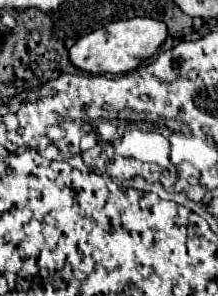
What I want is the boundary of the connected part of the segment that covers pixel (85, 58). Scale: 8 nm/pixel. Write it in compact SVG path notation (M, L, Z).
M130 18L130 20L118 20L110 22L108 26L102 26L86 36L82 36L72 48L70 48L70 62L84 72L92 74L124 74L130 70L136 70L140 62L148 60L166 40L166 24L154 18Z

